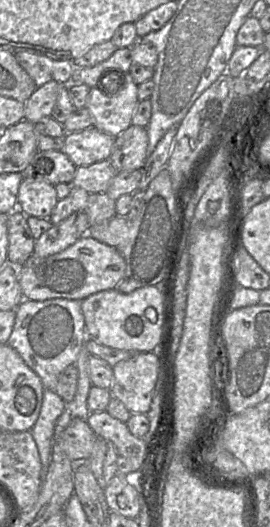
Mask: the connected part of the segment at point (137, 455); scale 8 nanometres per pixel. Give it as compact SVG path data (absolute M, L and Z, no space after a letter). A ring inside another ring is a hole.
M107 410L91 412L86 419L98 437L111 441L117 451L117 473L141 470L147 444L143 438L134 436L126 423L111 416Z

